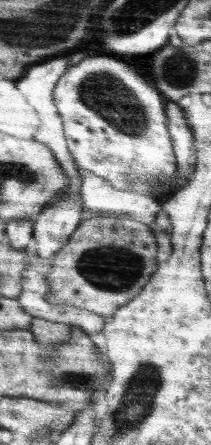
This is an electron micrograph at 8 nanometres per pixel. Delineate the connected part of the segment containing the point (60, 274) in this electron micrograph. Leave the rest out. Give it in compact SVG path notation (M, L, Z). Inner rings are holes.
M84 213L83 220L67 240L67 244L55 254L53 266L45 275L49 295L47 302L61 308L83 308L89 312L115 312L119 307L135 298L147 285L158 267L160 255L151 228L147 224L136 222L127 216L91 216Z

